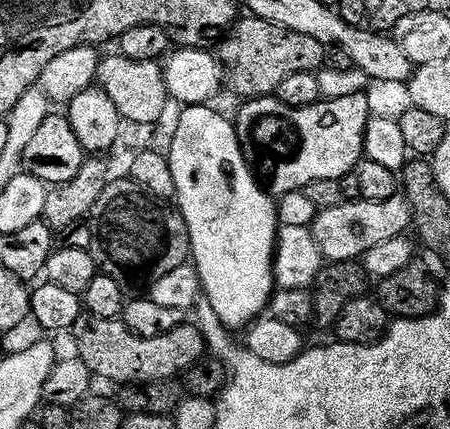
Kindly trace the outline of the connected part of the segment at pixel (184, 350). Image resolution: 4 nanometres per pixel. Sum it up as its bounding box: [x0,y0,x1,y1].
[74,314,205,386]

